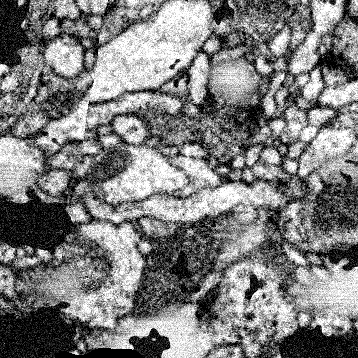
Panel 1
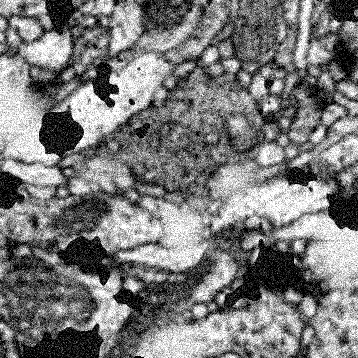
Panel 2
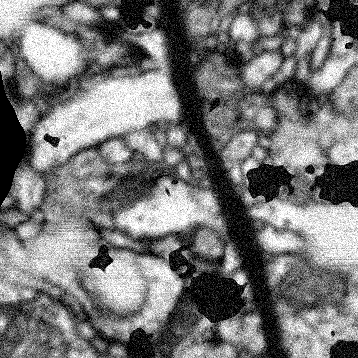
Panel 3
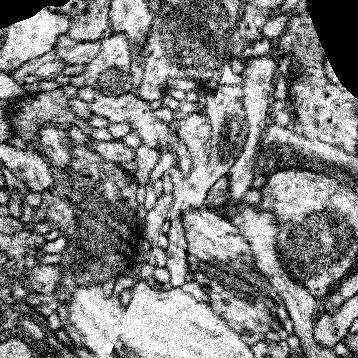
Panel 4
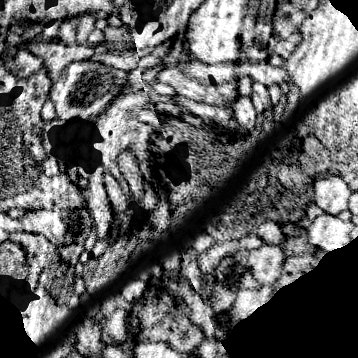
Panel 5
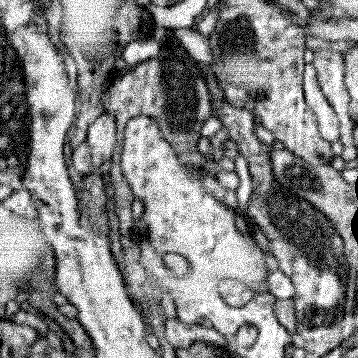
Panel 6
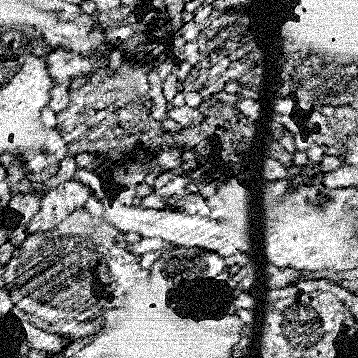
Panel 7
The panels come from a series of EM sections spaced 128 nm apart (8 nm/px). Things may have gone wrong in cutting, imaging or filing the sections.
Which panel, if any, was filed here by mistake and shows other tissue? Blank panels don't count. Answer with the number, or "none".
6

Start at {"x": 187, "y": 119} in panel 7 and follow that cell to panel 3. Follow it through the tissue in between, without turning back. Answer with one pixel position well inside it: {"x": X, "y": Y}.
{"x": 254, "y": 75}

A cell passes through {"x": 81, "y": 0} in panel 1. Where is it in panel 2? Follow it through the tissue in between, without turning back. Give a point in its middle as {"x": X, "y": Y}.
{"x": 103, "y": 5}

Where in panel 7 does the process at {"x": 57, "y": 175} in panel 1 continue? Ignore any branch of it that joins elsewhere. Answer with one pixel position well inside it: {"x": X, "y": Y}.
{"x": 348, "y": 178}

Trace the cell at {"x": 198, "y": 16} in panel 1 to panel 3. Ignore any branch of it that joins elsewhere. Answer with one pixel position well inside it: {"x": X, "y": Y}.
{"x": 130, "y": 103}

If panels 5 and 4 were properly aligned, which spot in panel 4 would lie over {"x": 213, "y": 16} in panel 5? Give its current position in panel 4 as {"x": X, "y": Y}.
{"x": 236, "y": 246}

